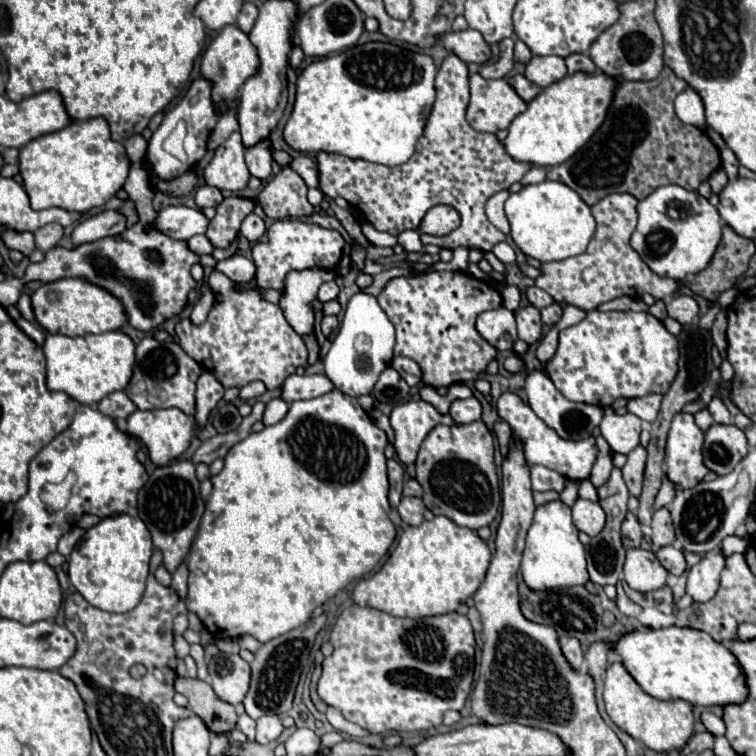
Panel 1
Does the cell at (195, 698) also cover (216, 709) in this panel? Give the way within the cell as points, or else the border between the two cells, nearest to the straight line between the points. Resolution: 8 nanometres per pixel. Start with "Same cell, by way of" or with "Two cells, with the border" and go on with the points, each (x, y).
Same cell, by way of (205, 698)

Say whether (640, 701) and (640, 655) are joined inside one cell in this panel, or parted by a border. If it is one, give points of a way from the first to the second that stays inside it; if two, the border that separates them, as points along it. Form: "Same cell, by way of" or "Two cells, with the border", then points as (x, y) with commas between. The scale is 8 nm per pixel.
Two cells, with the border (621, 661), (625, 670), (631, 674), (635, 682), (649, 696), (664, 701), (686, 700), (693, 707)

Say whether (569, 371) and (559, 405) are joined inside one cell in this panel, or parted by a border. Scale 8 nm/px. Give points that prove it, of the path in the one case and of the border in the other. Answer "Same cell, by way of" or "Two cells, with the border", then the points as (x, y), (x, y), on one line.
Two cells, with the border (548, 375), (553, 381), (555, 388), (567, 400), (592, 404), (604, 409)

